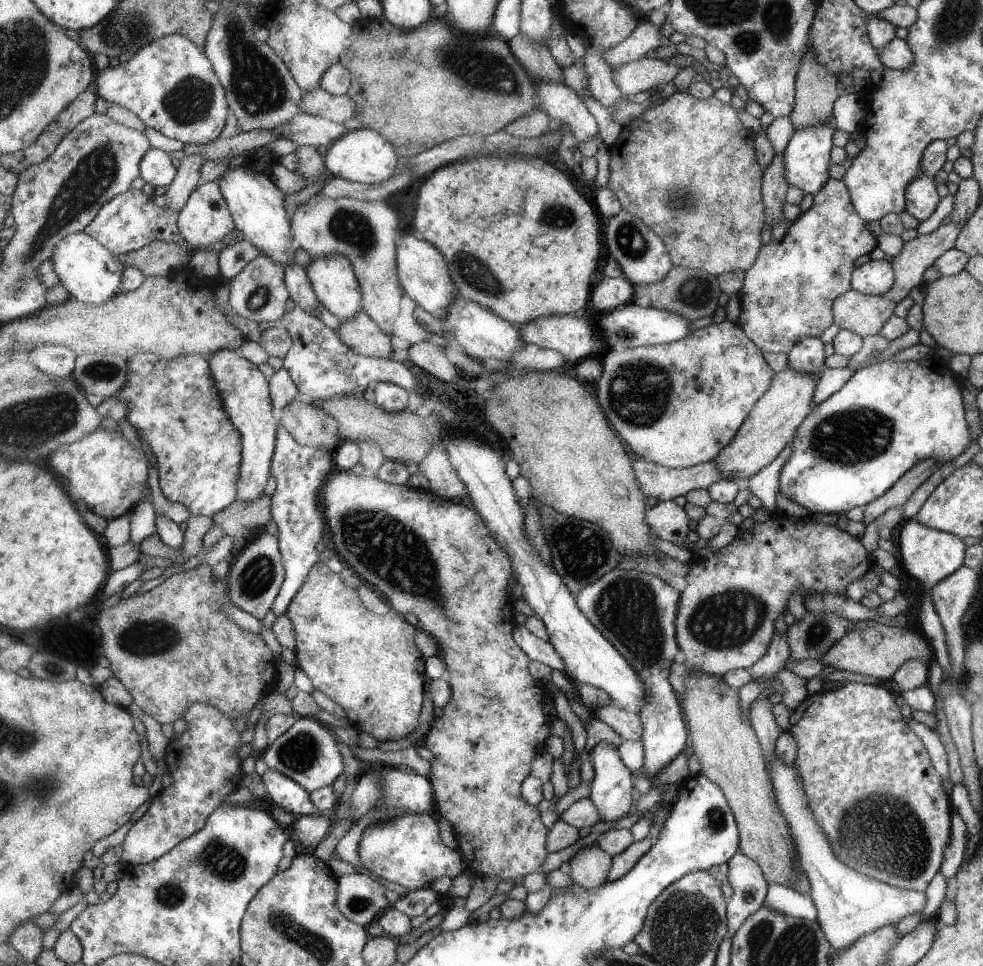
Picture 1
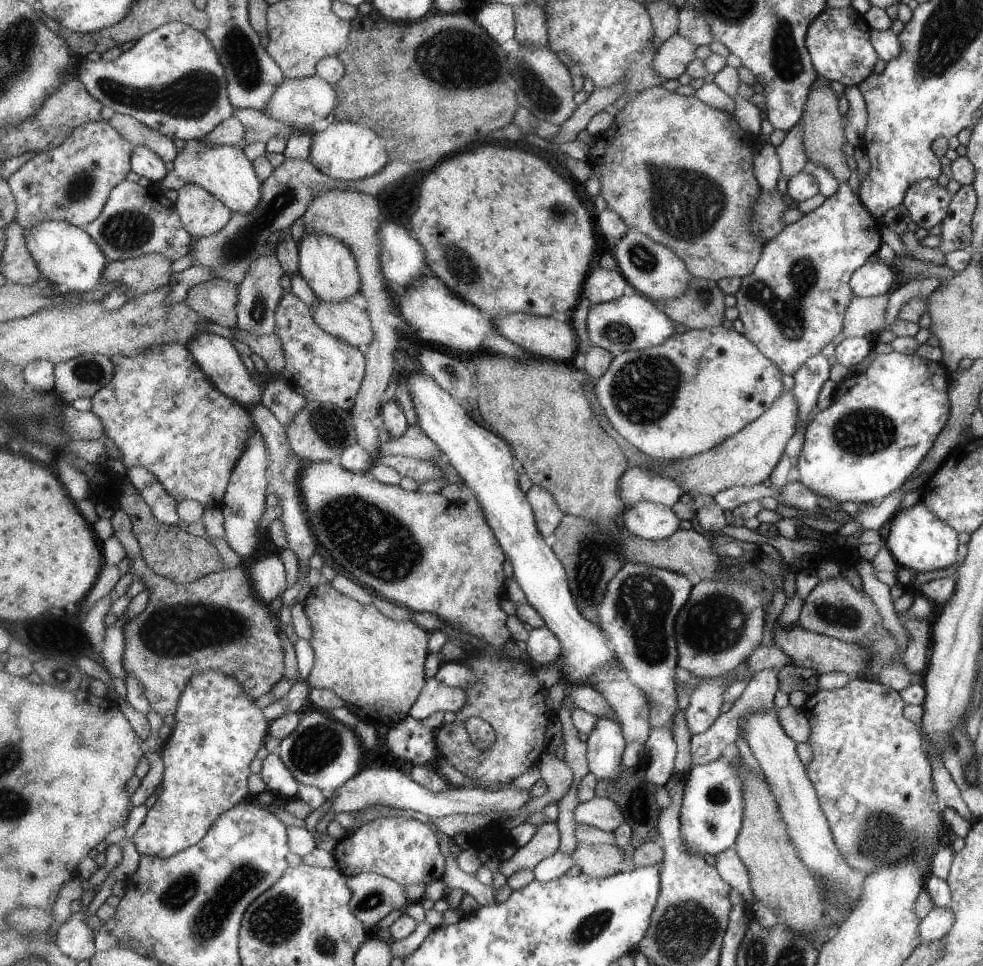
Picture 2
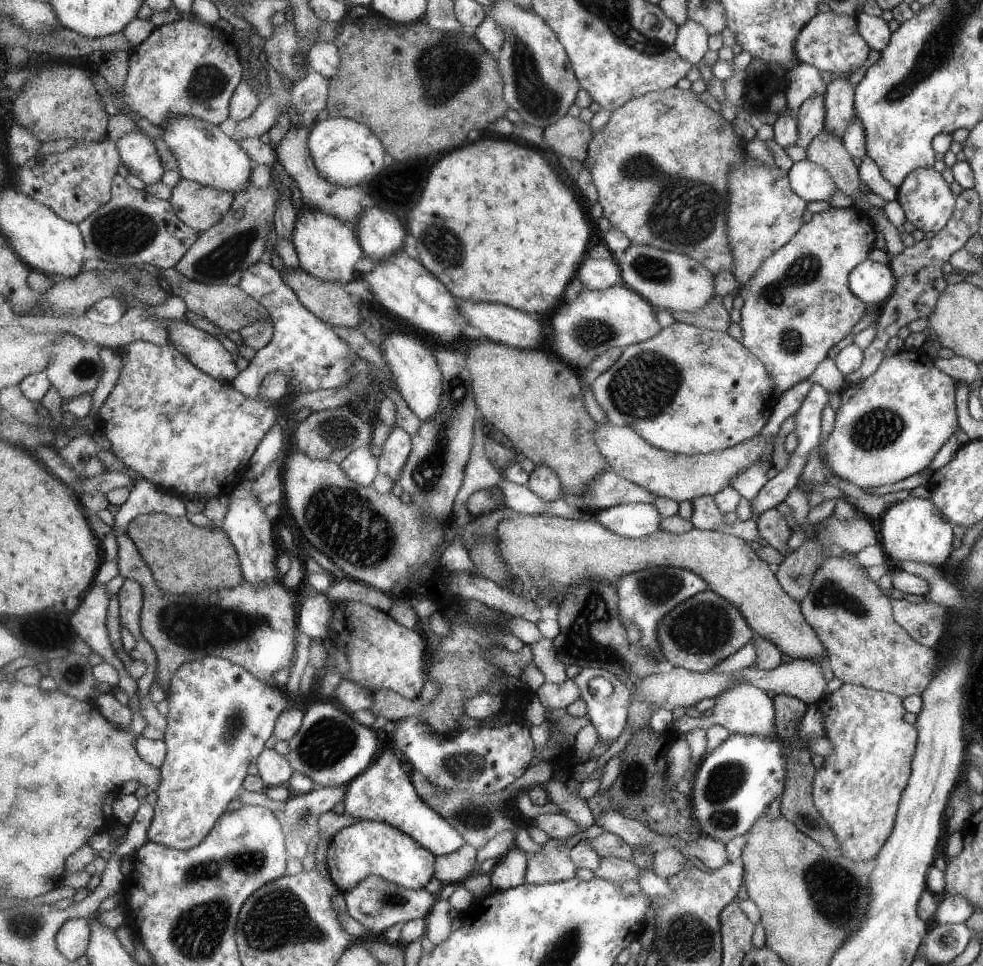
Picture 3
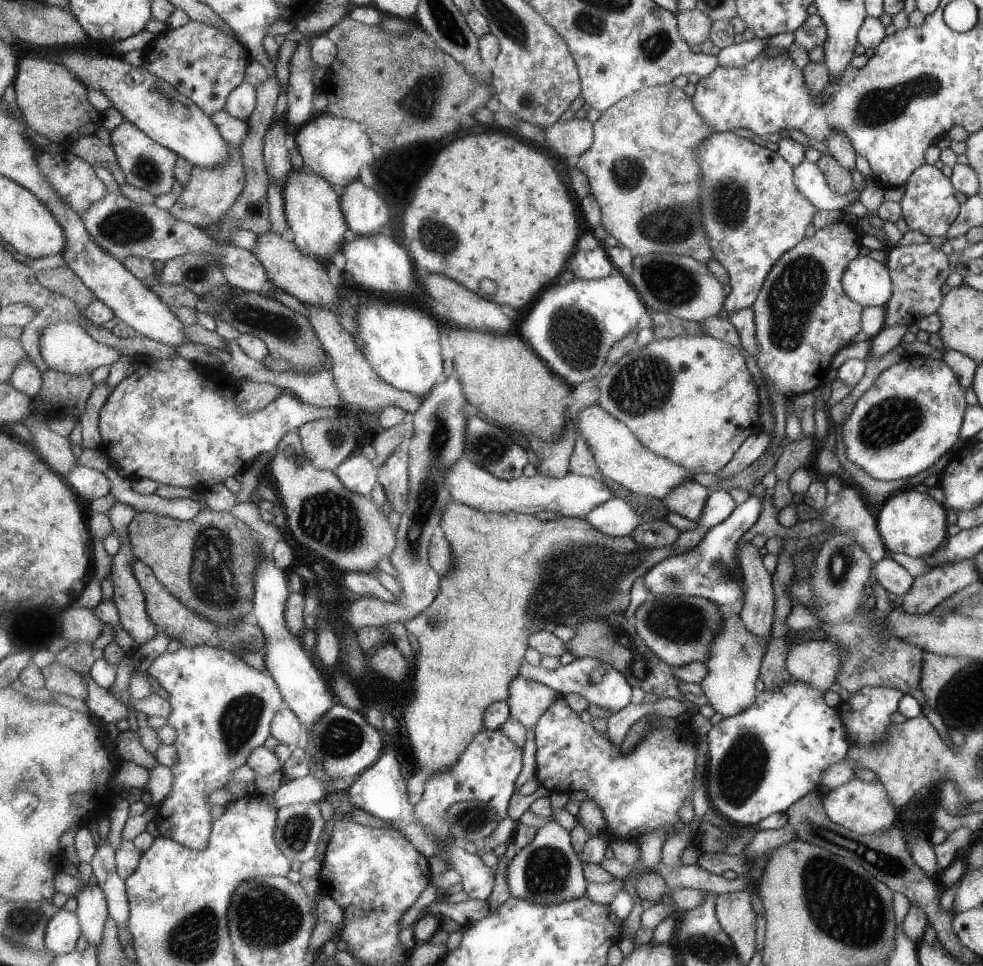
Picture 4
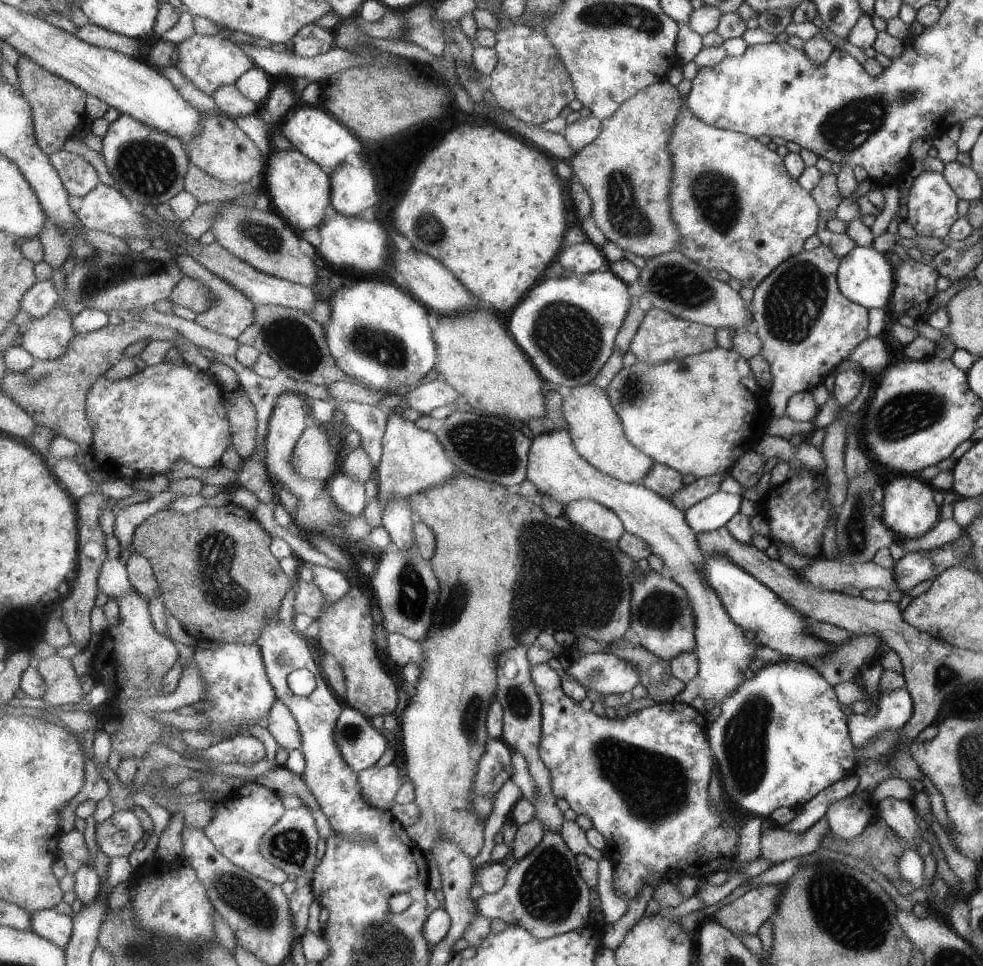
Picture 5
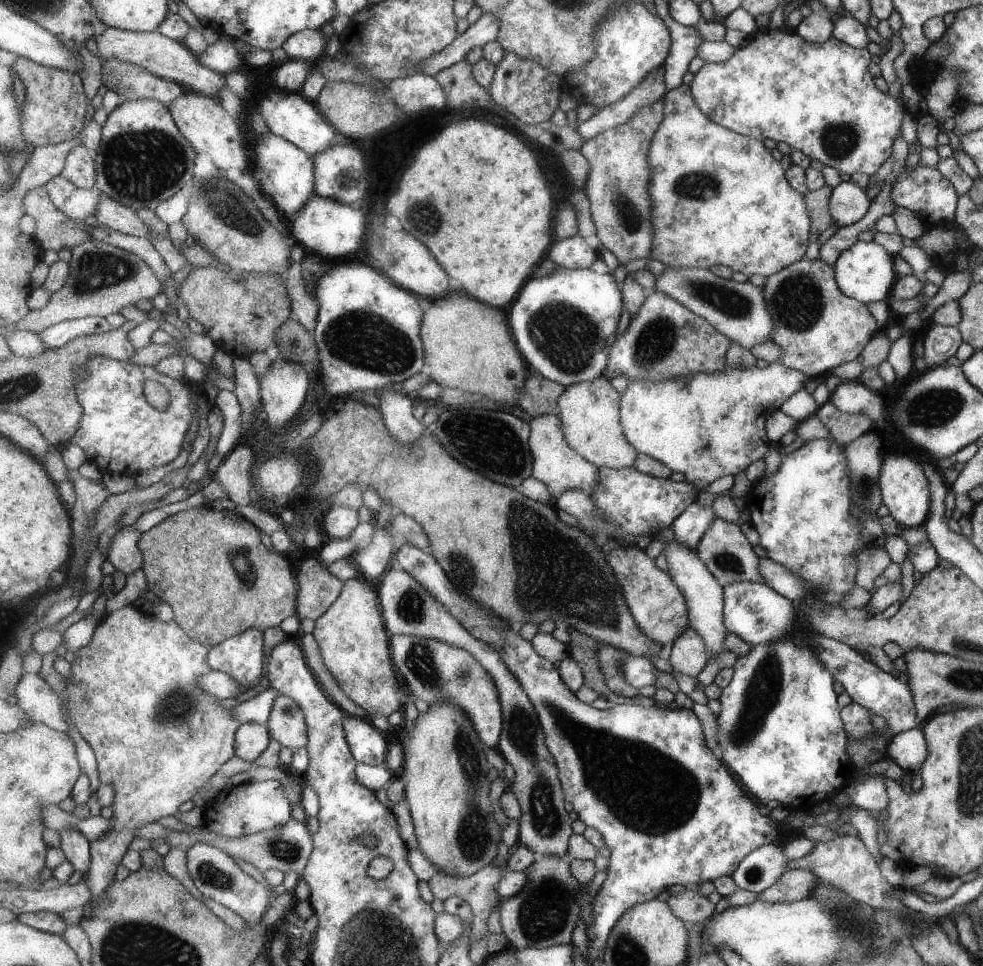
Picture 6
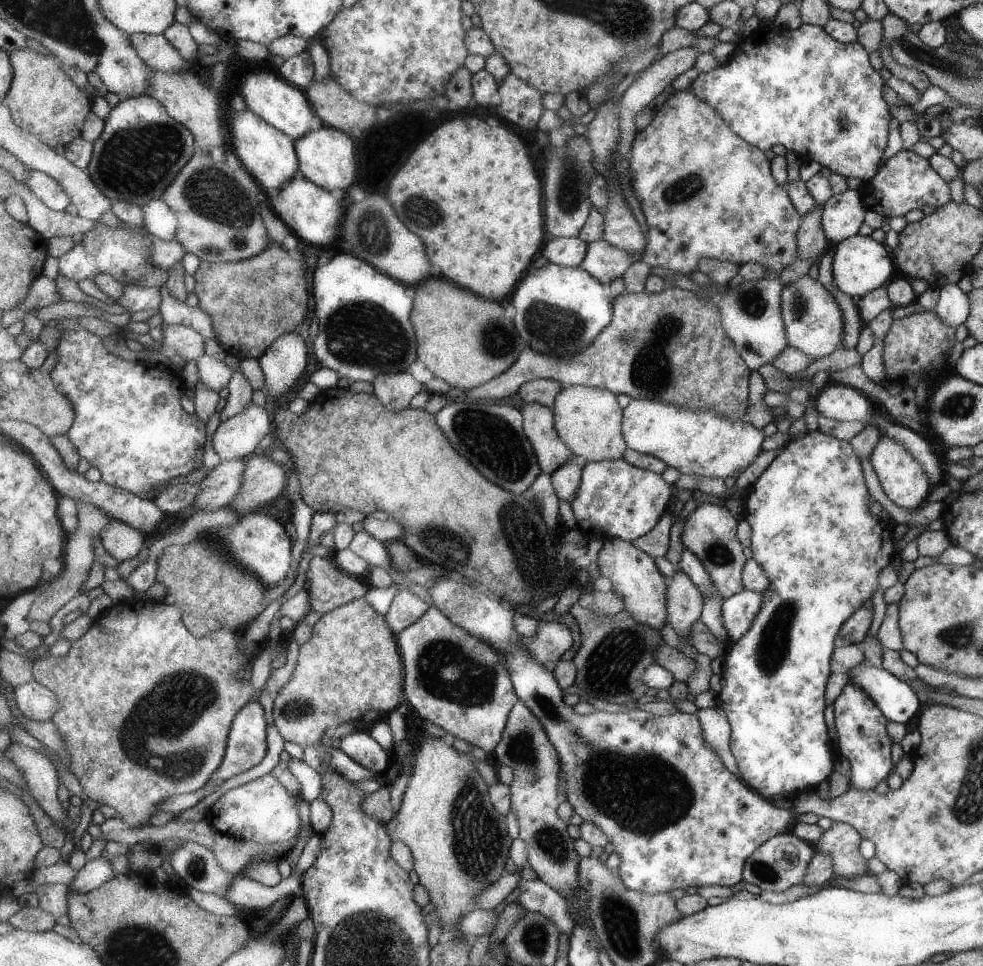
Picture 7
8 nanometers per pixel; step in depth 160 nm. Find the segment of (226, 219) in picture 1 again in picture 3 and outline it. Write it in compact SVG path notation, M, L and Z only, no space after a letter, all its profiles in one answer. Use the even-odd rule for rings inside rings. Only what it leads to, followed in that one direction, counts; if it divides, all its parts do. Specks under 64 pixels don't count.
M180 179L173 189L170 202L180 220L201 234L228 215L235 196L233 192Z

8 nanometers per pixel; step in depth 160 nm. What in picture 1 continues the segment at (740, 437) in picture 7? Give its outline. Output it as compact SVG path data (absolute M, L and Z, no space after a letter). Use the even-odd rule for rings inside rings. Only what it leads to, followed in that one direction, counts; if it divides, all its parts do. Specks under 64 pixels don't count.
M727 319L720 323L711 323L708 327L691 331L684 339L672 343L663 343L650 347L637 347L625 349L624 351L607 349L602 354L602 357L604 361L604 371L602 377L597 382L598 393L596 396L600 400L601 406L604 408L613 428L620 434L629 451L637 457L647 462L676 469L694 467L707 461L713 461L734 438L741 423L747 418L748 412L755 406L757 399L768 390L768 384L771 383L774 373L769 365L765 363L760 348L757 348L756 344L753 344L753 341L744 335L743 330L741 330L735 322L732 323L727 321Z

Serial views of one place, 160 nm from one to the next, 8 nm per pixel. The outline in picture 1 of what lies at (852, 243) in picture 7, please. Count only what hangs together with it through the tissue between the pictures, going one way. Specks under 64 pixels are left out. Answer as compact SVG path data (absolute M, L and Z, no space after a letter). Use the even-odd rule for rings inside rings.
M872 260L855 266L851 276L851 288L864 295L883 294L893 284L895 272L887 260Z

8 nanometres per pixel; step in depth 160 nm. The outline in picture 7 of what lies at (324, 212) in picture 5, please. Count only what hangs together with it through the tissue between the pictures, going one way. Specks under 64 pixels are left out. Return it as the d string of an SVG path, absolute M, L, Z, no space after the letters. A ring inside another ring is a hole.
M249 108L243 109L238 114L233 112L229 118L233 148L245 161L249 172L253 173L261 186L266 188L268 195L279 192L287 183L300 176L300 158L292 136L275 128Z

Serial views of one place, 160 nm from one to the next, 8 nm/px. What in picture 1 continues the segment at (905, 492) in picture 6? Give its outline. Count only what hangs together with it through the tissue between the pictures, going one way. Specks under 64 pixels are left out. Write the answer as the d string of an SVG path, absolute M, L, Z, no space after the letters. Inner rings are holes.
M913 518L903 520L895 543L895 554L902 572L928 589L951 575L955 568L959 568L963 562L963 550L965 544L953 533L929 528Z

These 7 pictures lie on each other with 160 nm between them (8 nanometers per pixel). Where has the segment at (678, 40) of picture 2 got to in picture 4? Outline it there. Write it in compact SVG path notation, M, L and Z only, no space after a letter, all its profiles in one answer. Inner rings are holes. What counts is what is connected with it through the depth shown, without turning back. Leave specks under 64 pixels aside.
M697 8L690 11L681 11L678 15L681 36L690 46L703 44L710 38L714 20Z

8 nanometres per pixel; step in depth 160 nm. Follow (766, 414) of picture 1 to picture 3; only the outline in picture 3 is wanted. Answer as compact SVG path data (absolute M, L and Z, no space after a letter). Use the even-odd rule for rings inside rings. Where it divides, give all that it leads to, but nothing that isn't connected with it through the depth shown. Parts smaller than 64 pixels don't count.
M609 421L605 424L598 424L598 426L597 443L612 471L643 488L649 488L659 497L677 500L679 503L687 500L694 501L703 496L715 496L729 487L729 484L733 484L733 480L737 480L737 476L741 472L745 472L745 468L759 466L763 462L771 463L776 436L773 434L773 436L765 438L757 432L757 435L741 440L741 443L733 444L733 447L725 448L725 450L688 456L652 446L633 428L621 427Z

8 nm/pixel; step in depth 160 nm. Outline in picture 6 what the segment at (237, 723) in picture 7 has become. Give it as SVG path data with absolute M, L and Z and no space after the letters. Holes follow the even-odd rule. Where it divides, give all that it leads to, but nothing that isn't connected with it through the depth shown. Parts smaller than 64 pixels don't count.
M246 722L236 732L236 756L243 760L257 760L267 750L271 739L268 723Z

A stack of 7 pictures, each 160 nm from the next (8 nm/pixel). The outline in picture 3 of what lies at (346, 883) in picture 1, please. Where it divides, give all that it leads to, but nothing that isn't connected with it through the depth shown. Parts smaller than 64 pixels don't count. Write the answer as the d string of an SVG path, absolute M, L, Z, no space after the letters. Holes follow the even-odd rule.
M367 876L355 890L347 890L342 894L346 901L348 914L364 926L368 932L375 933L378 938L387 931L387 928L397 923L407 923L414 919L425 919L436 904L435 896L427 888L414 890L397 886L381 876Z

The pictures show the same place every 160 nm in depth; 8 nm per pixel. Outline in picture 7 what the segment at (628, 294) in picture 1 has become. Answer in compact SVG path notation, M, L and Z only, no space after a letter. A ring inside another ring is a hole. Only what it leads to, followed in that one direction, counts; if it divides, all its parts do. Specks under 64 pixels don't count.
M550 237L542 248L549 262L562 267L580 267L588 254L589 245L578 237Z

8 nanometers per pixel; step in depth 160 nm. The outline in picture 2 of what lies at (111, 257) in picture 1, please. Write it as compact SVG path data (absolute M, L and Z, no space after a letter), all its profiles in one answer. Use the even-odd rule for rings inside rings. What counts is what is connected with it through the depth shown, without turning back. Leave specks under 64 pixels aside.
M46 220L34 229L25 231L29 252L38 261L43 276L61 289L89 292L101 284L108 258L96 240L84 229L67 221Z

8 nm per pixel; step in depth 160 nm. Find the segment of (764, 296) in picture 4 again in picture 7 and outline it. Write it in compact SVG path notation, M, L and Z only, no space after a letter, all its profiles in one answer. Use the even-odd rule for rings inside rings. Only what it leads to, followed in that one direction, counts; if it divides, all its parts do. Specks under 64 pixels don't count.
M807 274L782 288L780 315L783 317L788 345L804 352L812 360L835 351L841 340L842 318L838 304L827 289L818 279L811 280Z

